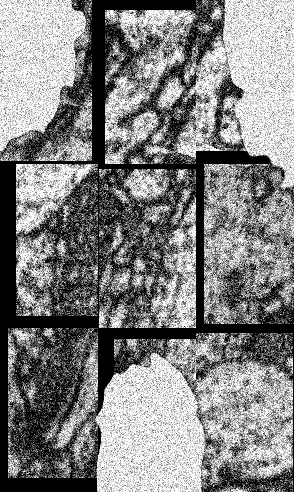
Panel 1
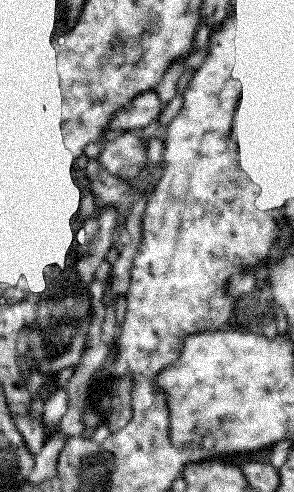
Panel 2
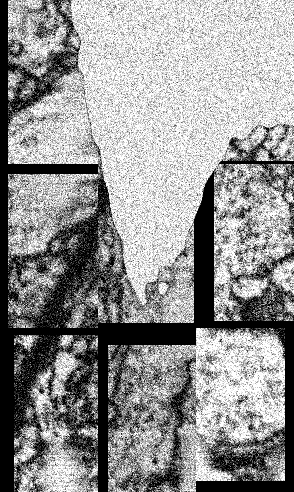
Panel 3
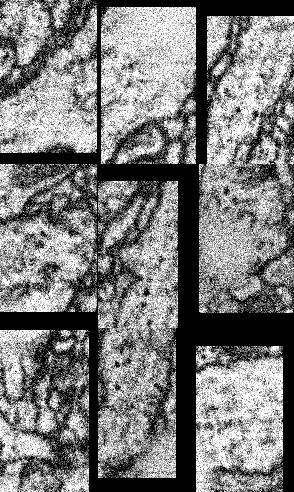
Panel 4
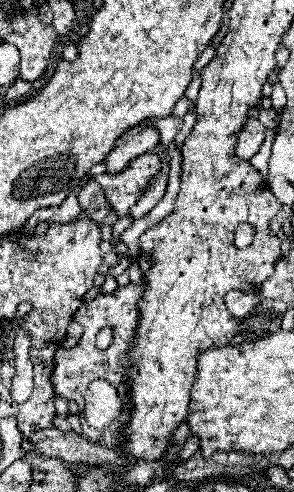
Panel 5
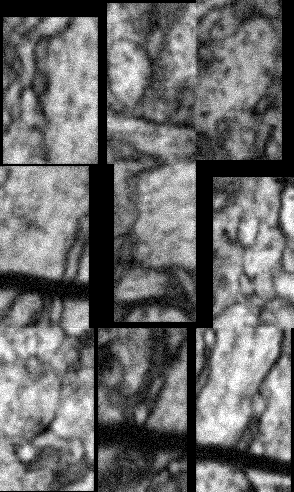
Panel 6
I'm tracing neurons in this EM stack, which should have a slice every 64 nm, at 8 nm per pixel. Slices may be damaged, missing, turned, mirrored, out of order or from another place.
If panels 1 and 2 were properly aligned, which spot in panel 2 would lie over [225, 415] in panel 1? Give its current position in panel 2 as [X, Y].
[202, 388]

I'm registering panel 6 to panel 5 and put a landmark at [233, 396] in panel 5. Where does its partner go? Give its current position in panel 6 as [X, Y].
[165, 216]

